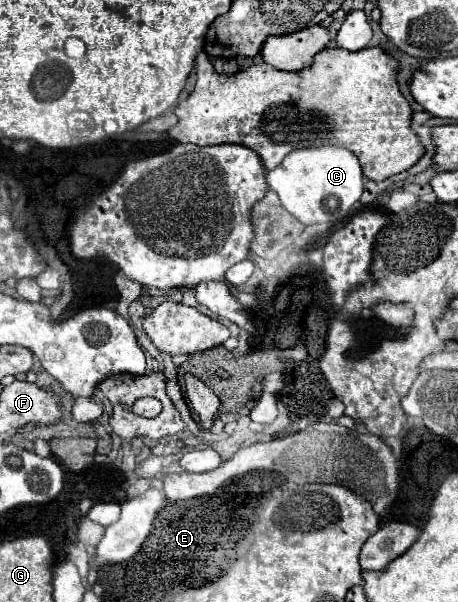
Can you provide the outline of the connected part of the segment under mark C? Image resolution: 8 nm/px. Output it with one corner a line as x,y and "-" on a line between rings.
342,147
296,149
288,153
278,167
268,171
268,185
278,193
282,205
304,225
340,221
352,211
364,191
360,163
354,153

